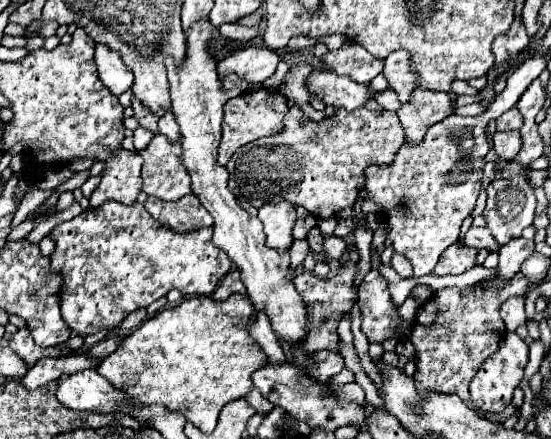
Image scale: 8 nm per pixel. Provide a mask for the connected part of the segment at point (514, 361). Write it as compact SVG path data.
M506 332L498 352L482 362L482 366L478 368L476 376L470 382L470 398L472 398L474 406L484 412L502 412L510 404L512 392L516 390L516 386L522 382L526 364L528 364L526 342L516 332Z

